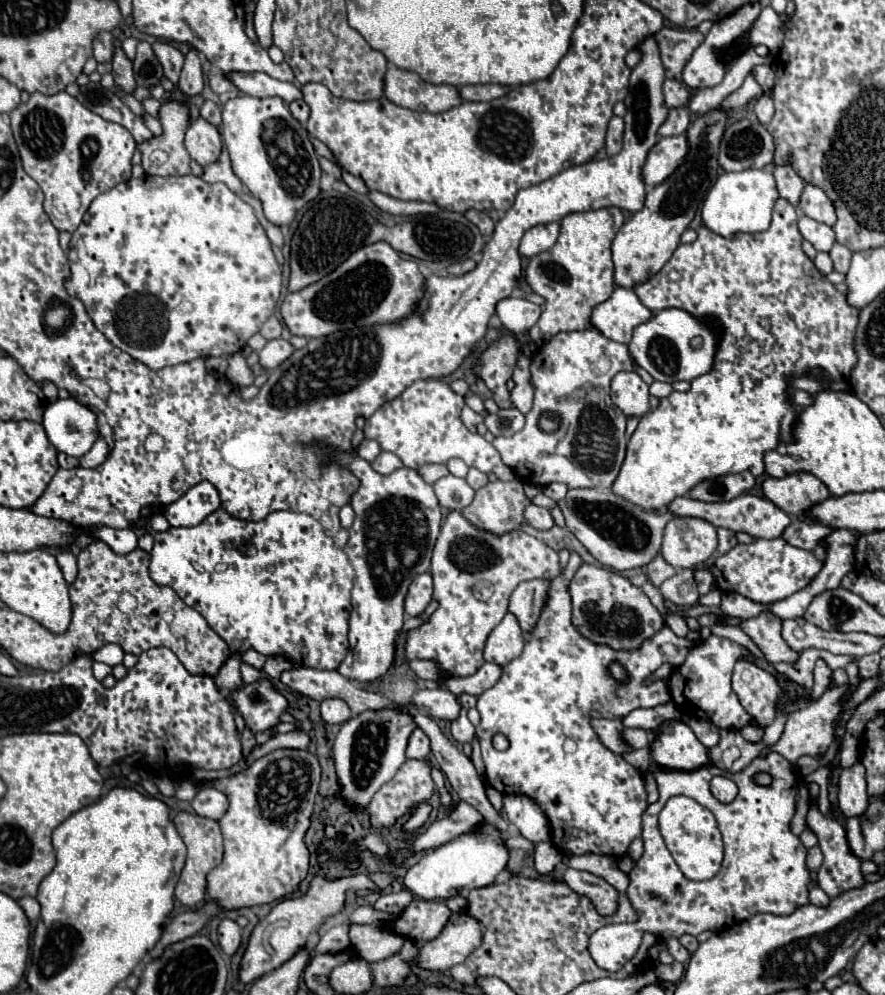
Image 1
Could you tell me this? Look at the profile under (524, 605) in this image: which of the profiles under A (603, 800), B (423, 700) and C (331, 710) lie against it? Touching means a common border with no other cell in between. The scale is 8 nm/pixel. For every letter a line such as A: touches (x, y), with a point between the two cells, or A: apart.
A: touches (542, 607)
B: apart
C: apart

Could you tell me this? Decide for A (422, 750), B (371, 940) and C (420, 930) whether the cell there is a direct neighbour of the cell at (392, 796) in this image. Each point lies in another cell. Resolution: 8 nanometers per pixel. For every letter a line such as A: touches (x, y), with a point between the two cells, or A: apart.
A: touches (418, 759)
B: apart
C: apart

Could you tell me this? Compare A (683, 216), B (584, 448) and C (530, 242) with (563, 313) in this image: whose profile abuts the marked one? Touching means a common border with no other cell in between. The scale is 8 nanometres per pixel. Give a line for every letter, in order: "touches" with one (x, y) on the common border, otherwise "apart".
A: touches (611, 253)
B: touches (566, 331)
C: touches (549, 247)

